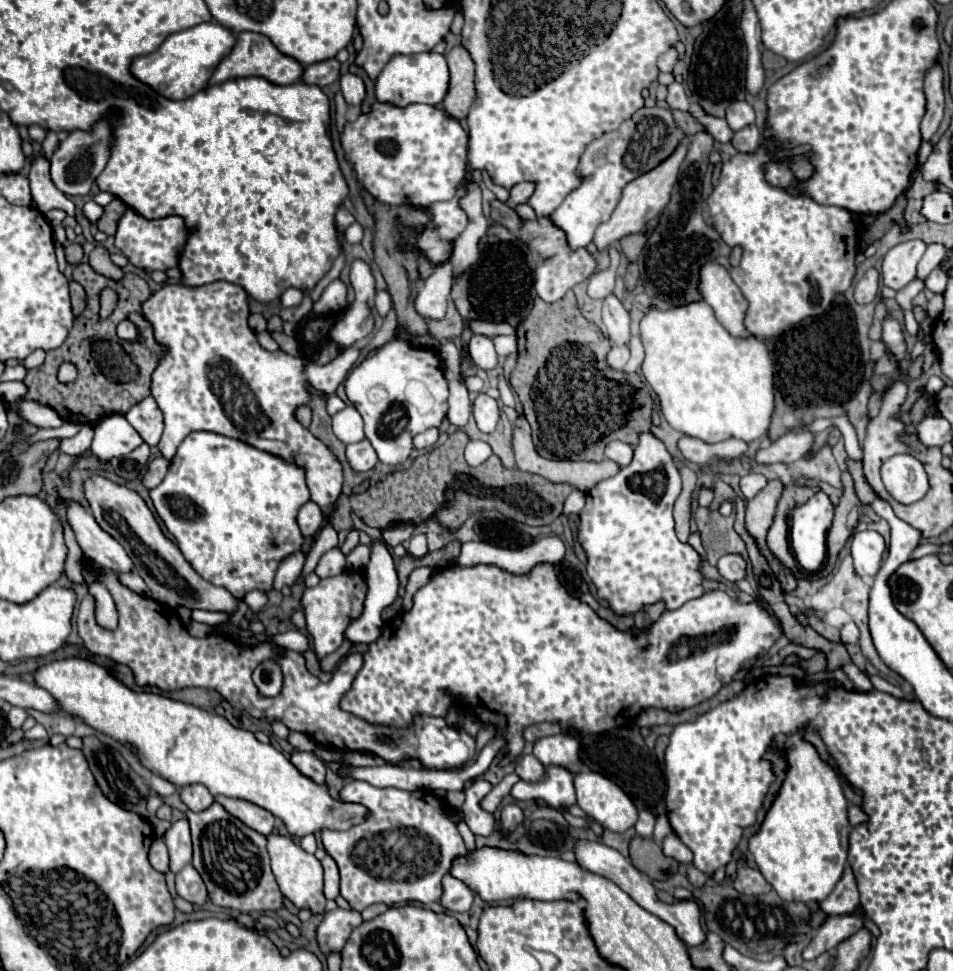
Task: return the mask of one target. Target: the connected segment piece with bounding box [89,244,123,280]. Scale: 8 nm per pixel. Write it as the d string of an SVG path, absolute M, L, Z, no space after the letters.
M103 244L95 246L95 250L89 254L89 264L101 276L107 276L111 280L121 280L123 278L123 270L111 262L109 252L107 252L107 248Z

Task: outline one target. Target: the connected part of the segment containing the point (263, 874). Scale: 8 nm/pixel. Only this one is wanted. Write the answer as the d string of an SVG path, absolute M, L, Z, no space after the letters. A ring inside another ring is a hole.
M179 792L165 798L165 802L183 810L183 814L189 818L193 836L193 866L199 870L213 904L239 912L275 912L283 906L283 894L271 872L267 838L263 834L257 834L243 822L235 820L217 802L197 814L185 808Z

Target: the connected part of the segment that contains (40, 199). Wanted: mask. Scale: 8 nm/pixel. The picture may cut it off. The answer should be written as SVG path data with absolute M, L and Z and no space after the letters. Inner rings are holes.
M43 154L31 162L29 182L31 182L31 194L33 194L33 202L37 204L37 210L45 214L49 210L59 208L59 210L65 210L69 216L75 216L73 202L63 192L59 192L51 182L49 162L45 160Z

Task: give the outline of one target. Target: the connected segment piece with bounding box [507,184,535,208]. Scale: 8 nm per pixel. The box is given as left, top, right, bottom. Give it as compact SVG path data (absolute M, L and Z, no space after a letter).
M517 184L509 194L511 194L511 200L507 202L511 208L515 208L515 204L521 204L521 202L527 202L527 196L531 196L531 188L535 188L535 184Z

